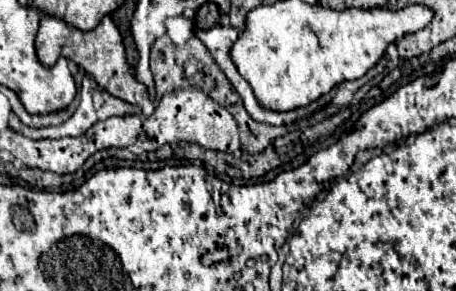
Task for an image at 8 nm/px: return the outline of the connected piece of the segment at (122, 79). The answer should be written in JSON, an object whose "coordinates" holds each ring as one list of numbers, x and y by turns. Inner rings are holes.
{"coordinates":[[43,17,37,37,35,37,35,49,37,49,37,57,43,67,52,67,59,56,71,59,79,67,83,67,83,71,89,77,93,77,101,89,109,91,113,97,119,97,131,105,137,105,141,99,147,97,147,87,143,83,139,83,129,71,129,65,125,61,125,49,121,43,121,35,119,35,115,23,111,21,111,17,103,17,103,21,95,29,85,31,85,33,75,27,65,25,57,17]]}

